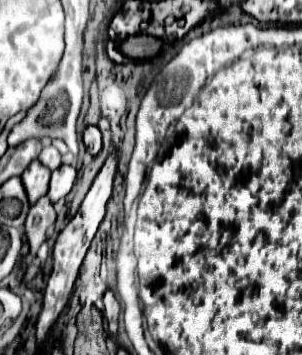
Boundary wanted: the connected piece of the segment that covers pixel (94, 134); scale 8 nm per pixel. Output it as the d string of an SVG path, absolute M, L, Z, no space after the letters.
M88 126L84 130L82 140L84 140L84 144L86 144L86 148L88 148L88 152L92 156L96 156L102 150L102 134L100 134L100 130L96 126Z

